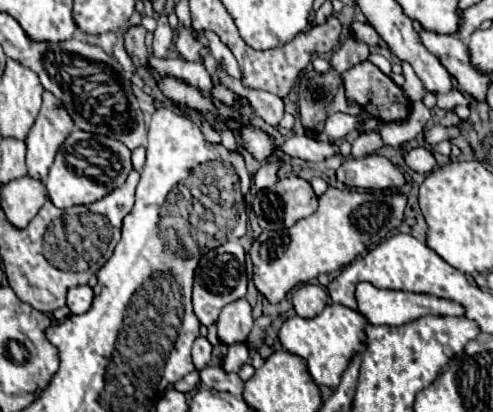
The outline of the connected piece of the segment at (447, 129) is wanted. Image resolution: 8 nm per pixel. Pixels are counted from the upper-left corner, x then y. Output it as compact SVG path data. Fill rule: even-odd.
M434 126L426 134L426 142L430 146L434 146L434 144L440 144L442 140L450 140L450 138L456 138L456 136L460 136L460 126Z

